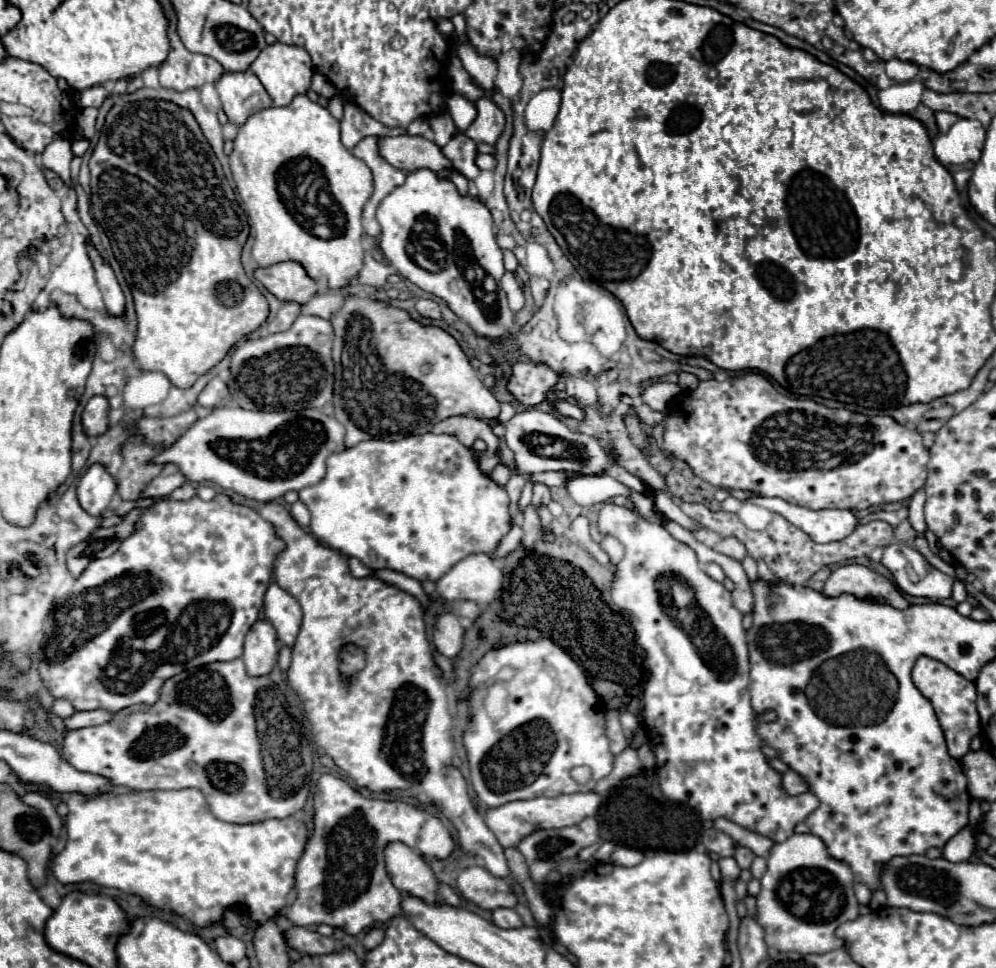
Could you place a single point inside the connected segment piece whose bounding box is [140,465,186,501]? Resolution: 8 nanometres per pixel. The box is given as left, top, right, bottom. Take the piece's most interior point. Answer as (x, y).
(170, 478)

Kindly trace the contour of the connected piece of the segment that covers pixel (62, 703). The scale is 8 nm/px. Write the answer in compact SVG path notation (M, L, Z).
M56 699L56 703L52 705L52 711L54 711L58 717L62 717L62 719L72 717L72 715L76 713L76 709L72 707L72 703L66 701L66 699Z

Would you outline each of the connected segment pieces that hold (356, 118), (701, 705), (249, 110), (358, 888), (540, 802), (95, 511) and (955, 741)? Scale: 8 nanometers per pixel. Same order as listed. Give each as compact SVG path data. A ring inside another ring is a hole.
M346 103L344 107L344 119L340 121L340 133L342 133L342 143L346 149L352 149L362 137L376 135L376 137L386 137L386 135L400 135L406 133L404 129L390 129L376 119L372 119L366 111L362 111L354 103Z
M602 505L600 509L600 517L598 517L598 529L606 535L612 535L616 537L624 547L626 547L626 555L624 559L618 563L618 573L614 575L614 585L612 585L612 601L620 607L622 612L628 615L631 621L632 629L635 633L636 644L645 651L644 666L649 671L649 678L644 686L644 721L648 725L648 731L650 731L650 743L652 743L654 755L656 755L656 767L655 773L658 777L658 783L664 791L664 795L668 799L674 799L676 803L686 803L690 807L694 807L702 819L716 819L716 817L724 817L748 831L754 831L758 835L764 835L764 837L770 837L774 843L782 843L786 841L792 833L794 833L794 827L798 823L802 823L806 819L806 815L810 815L810 811L816 811L818 809L818 797L816 795L788 795L782 787L782 773L776 771L768 759L764 757L762 753L762 737L756 733L756 727L758 723L766 723L766 721L774 721L774 715L772 711L766 711L762 715L758 715L754 709L752 709L752 703L750 703L750 659L748 659L748 645L746 645L746 631L742 627L742 613L734 607L732 603L732 595L730 591L714 581L712 577L708 577L700 565L698 565L698 559L694 555L694 551L676 541L658 521L648 521L640 515L636 515L634 511L626 509L626 507L618 507L618 505Z
M252 71L226 73L216 81L216 89L228 121L238 127L246 123L250 115L272 107L270 95Z
M326 773L318 779L314 793L314 829L306 841L304 853L296 865L296 901L286 911L286 917L292 925L330 925L346 931L348 935L358 935L370 929L374 923L386 923L392 917L402 915L398 911L398 899L402 899L400 891L394 889L386 863L384 851L390 843L402 841L404 845L416 849L422 857L448 859L456 847L448 827L432 813L408 805L404 801L384 801L384 799L368 799L350 787L342 777Z
M588 791L588 793L570 793L570 795L558 795L558 797L536 797L528 801L512 801L498 809L490 809L484 815L486 825L490 825L490 831L496 835L496 839L502 843L502 847L516 847L522 837L530 835L536 829L560 829L580 823L586 817L594 817L602 805L602 795Z
M92 465L78 483L78 501L82 503L82 509L96 517L110 505L114 493L116 481L102 465Z
M920 657L912 669L912 679L918 691L934 705L934 711L938 715L940 727L946 737L948 751L954 759L962 759L970 751L970 741L974 735L980 733L980 721L978 721L978 711L976 711L976 687L972 681L966 681L962 675L956 671L948 669L944 663L930 659L930 657Z

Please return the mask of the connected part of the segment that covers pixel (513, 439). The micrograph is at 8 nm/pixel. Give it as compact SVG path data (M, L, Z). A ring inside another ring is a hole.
M538 409L518 413L506 423L506 445L512 449L516 467L522 473L574 471L580 475L602 475L610 465L608 453L596 437L582 431L572 431L552 413Z

